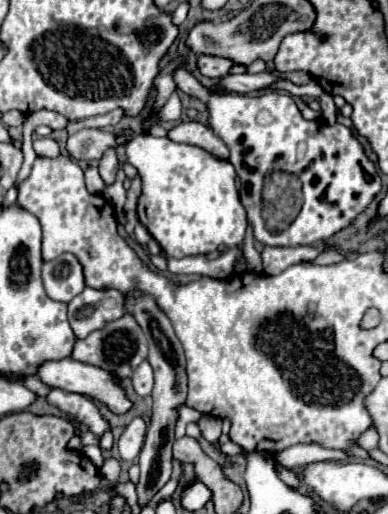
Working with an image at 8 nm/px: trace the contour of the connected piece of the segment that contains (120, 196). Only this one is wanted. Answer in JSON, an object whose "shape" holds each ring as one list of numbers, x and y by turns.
{"shape":[[119,171,117,183,113,183,111,187,107,187,105,195,103,195,115,209,123,209,123,205,125,205,127,199,127,191,123,187,123,179,126,179,126,175,123,175,123,171]]}

